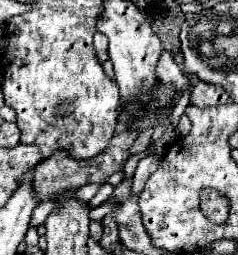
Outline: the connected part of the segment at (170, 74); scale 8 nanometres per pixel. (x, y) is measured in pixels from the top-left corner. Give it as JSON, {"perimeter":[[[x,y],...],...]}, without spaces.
{"perimeter":[[[162,50],[162,54],[160,54],[160,60],[158,60],[158,64],[156,64],[156,74],[158,74],[158,78],[164,82],[164,84],[172,84],[172,86],[176,86],[176,90],[182,90],[186,84],[188,84],[188,76],[178,68],[178,64],[174,62],[174,58],[166,52],[166,50]]]}

